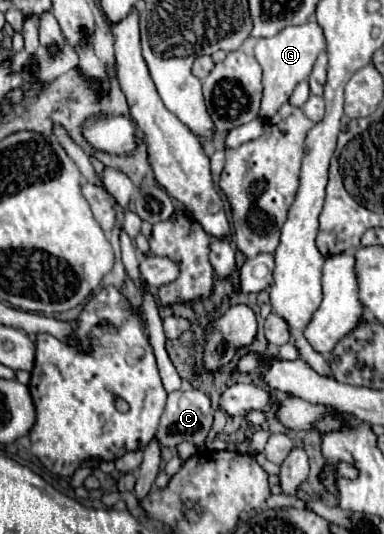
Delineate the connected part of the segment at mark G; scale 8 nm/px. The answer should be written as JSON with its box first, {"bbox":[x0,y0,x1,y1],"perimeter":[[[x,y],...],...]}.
{"bbox":[254,21,326,121],"perimeter":[[[308,21],[304,25],[290,25],[284,27],[280,33],[276,33],[274,37],[264,37],[256,43],[254,47],[254,57],[260,63],[264,75],[262,75],[262,105],[260,105],[260,119],[268,121],[270,117],[274,117],[278,113],[278,109],[290,99],[294,87],[308,79],[314,61],[318,57],[320,51],[324,51],[326,41],[322,35],[322,29],[316,21]]]}

